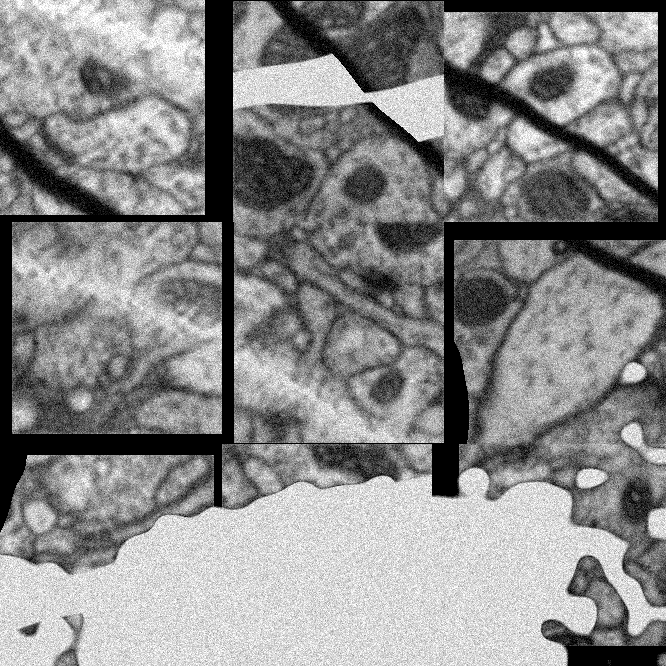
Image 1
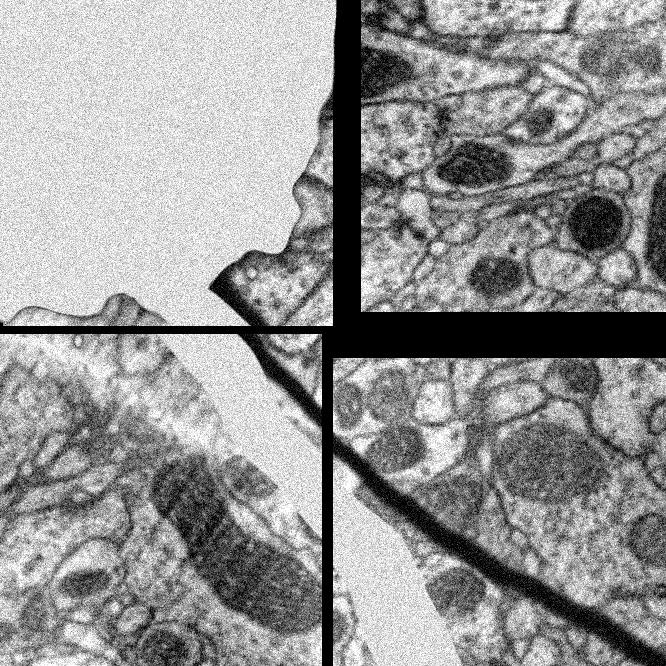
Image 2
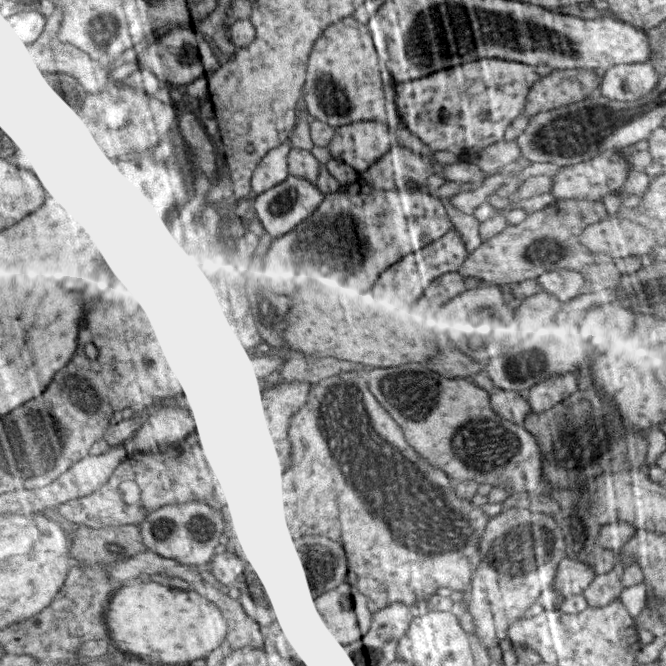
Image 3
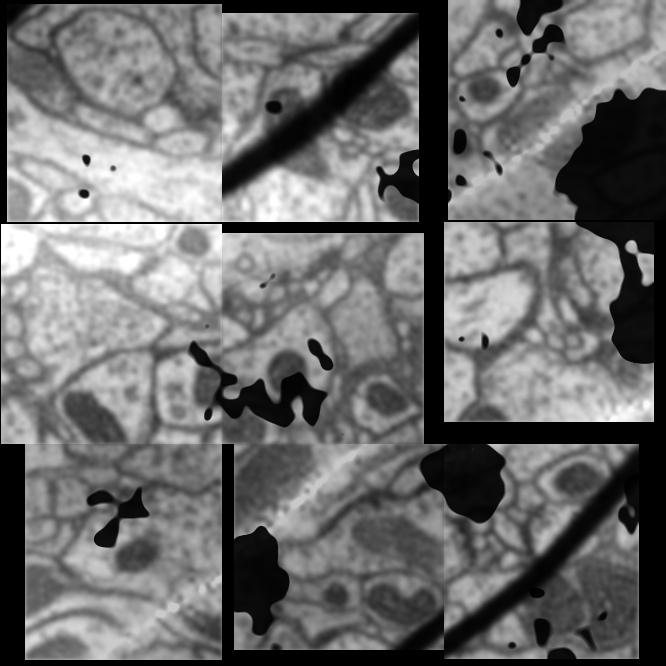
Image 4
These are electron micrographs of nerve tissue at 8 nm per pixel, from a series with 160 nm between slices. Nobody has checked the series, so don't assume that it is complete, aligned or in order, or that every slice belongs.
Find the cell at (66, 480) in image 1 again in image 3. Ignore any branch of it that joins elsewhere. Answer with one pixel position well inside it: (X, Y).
(137, 361)

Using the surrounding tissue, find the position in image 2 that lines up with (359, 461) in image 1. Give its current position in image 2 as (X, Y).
(194, 510)

